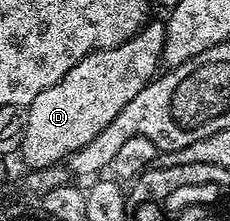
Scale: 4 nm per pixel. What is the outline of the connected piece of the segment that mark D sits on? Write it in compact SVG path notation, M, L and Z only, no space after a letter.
M161 22L153 23L146 23L145 27L140 28L130 40L124 40L113 48L98 48L88 52L65 77L55 82L55 86L43 90L39 98L35 98L27 105L25 133L19 156L29 163L30 169L50 168L53 164L62 163L71 153L79 150L79 146L87 146L87 142L91 142L91 138L95 138L95 134L99 134L103 126L108 126L111 118L115 118L115 114L119 114L123 106L127 106L127 102L131 102L131 98L135 98L135 94L139 94L139 90L147 87L150 80L158 75L166 25Z

